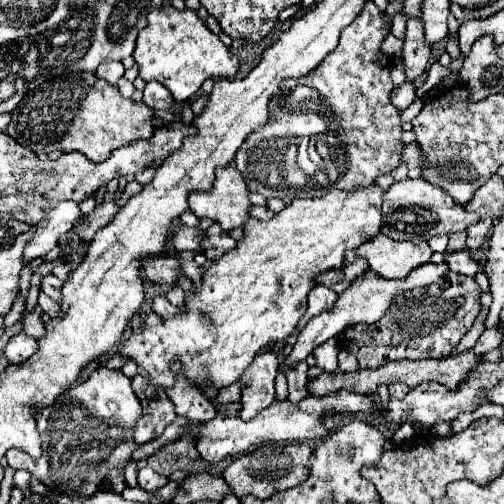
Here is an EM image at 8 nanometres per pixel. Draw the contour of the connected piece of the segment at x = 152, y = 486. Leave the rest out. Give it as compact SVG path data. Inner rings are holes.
M144 467L144 469L140 469L140 473L138 473L138 487L142 487L144 491L148 491L148 493L154 493L156 489L160 489L162 485L166 485L166 477L162 477L162 475L158 475L152 467Z

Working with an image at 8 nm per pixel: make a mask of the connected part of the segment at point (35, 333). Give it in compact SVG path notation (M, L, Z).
M32 311L32 313L28 313L28 315L24 315L22 319L20 319L20 323L22 323L22 329L24 329L24 333L28 333L28 335L32 335L34 339L38 339L38 337L42 337L42 321L40 321L40 317Z

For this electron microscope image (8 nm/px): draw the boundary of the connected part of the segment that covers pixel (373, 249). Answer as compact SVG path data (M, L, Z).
M382 233L366 241L356 249L360 257L368 261L368 267L384 279L404 279L412 269L424 265L432 257L428 243L410 243L410 241L390 241Z

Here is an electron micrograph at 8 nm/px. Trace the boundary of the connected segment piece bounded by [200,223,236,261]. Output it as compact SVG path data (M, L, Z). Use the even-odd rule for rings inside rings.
M214 223L214 225L204 233L204 239L202 239L200 245L202 245L202 247L200 247L200 253L206 255L206 259L210 261L210 259L220 257L222 253L234 249L236 241L234 241L228 233L224 233L218 223Z

